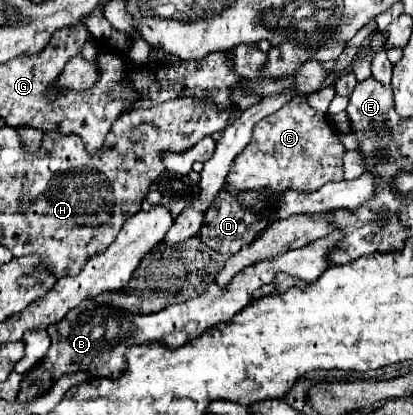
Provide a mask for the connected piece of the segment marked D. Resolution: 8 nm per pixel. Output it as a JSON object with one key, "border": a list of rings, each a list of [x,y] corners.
{"border":[[[221,191],[215,197],[215,201],[211,203],[211,209],[207,209],[205,213],[203,229],[199,231],[199,239],[213,251],[235,255],[243,245],[253,243],[259,237],[259,233],[263,233],[263,229],[267,227],[269,227],[267,221],[259,221],[259,217],[255,217],[255,213],[251,213],[249,207],[239,205],[235,197],[231,197],[227,191]]]}

